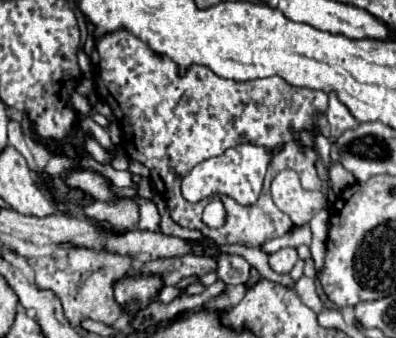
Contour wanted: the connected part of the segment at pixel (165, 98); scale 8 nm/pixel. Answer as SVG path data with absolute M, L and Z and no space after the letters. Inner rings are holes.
M124 30L110 32L108 36L96 40L92 50L92 66L96 92L112 108L122 126L122 148L128 156L142 162L150 170L152 188L164 196L176 224L200 230L218 244L260 248L266 240L284 236L294 226L288 214L278 210L270 198L270 182L280 170L294 170L302 180L302 188L306 190L322 190L322 182L316 174L316 148L300 146L292 132L300 132L302 128L312 132L318 112L324 112L328 106L326 92L290 86L280 76L236 82L224 80L204 66L180 68L168 60L168 56L152 52L142 40ZM242 142L270 148L284 142L284 148L282 152L274 154L272 164L268 166L258 204L244 208L234 200L228 200L228 196L222 198L226 222L222 230L212 230L202 222L202 210L208 200L190 204L180 194L180 182L196 164L200 164L200 160L216 156Z

